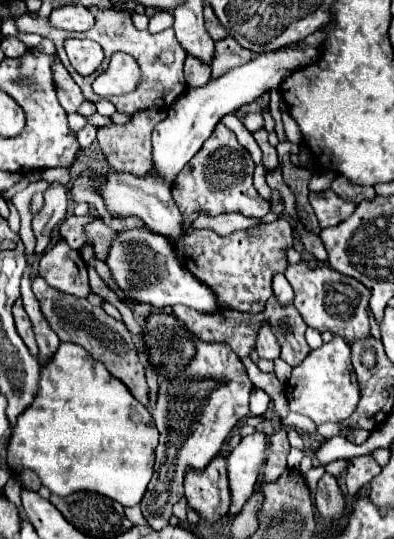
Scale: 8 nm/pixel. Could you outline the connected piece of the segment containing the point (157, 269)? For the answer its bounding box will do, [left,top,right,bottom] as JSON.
[105,226,217,312]

